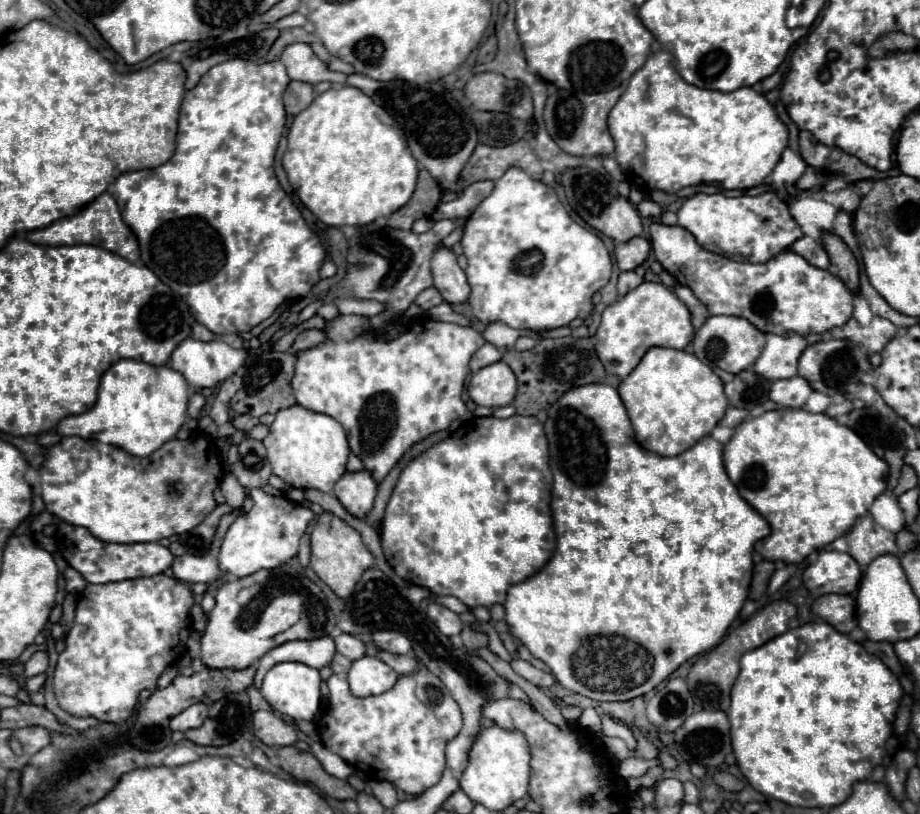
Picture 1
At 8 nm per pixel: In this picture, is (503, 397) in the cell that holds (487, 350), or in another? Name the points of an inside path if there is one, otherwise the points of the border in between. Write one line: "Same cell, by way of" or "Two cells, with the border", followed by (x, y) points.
Two cells, with the border (470, 374), (476, 373), (478, 372), (478, 370), (481, 370), (482, 368), (489, 366), (490, 364), (494, 364), (494, 362), (502, 361)

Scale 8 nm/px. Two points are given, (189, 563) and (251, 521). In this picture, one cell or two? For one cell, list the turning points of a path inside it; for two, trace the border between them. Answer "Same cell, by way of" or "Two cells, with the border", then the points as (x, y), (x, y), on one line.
Two cells, with the border (226, 578), (225, 572), (222, 572), (218, 562), (219, 551), (228, 528), (230, 528), (232, 522), (240, 514)

